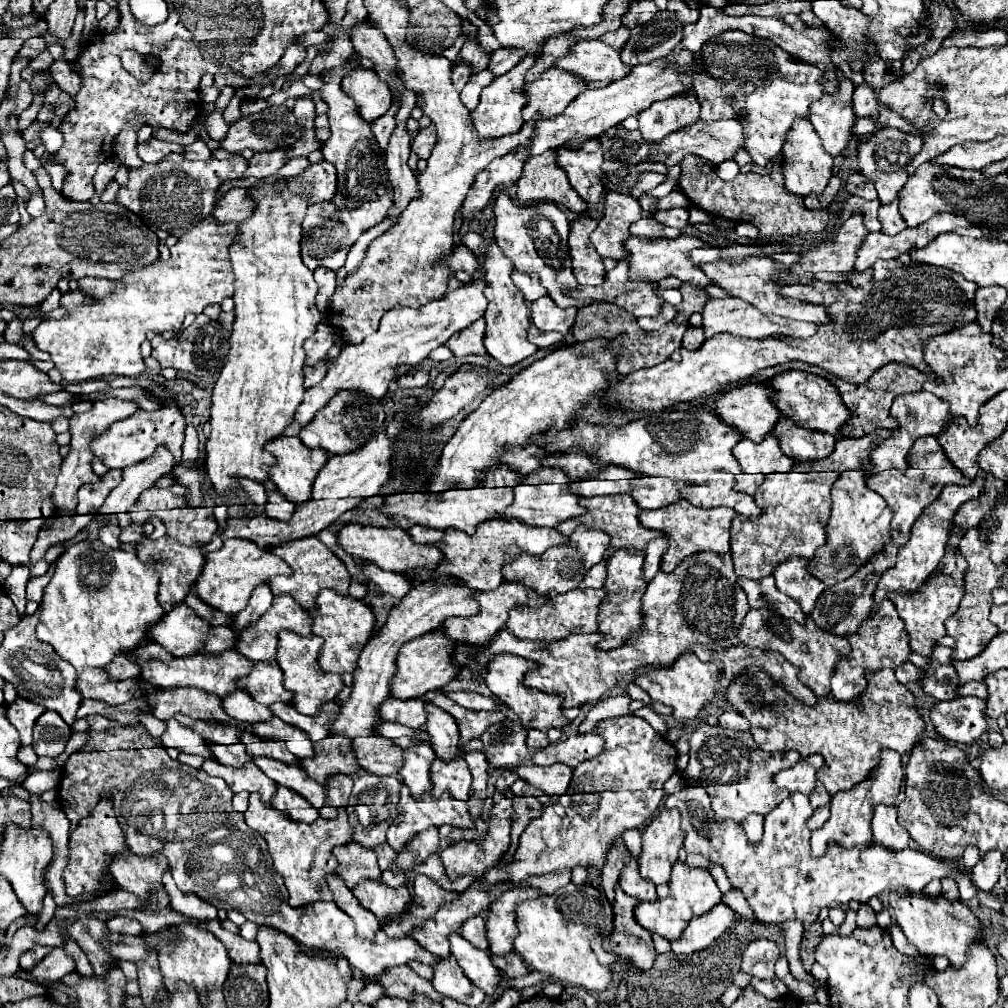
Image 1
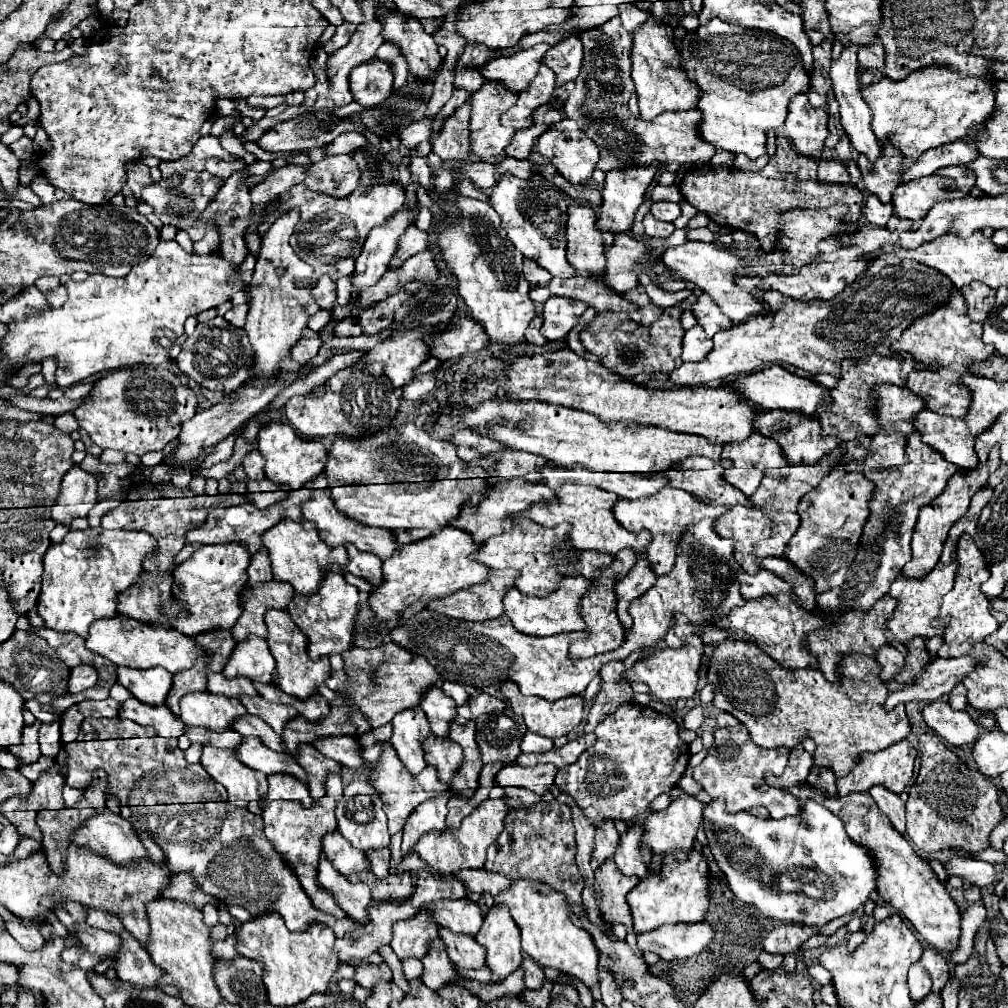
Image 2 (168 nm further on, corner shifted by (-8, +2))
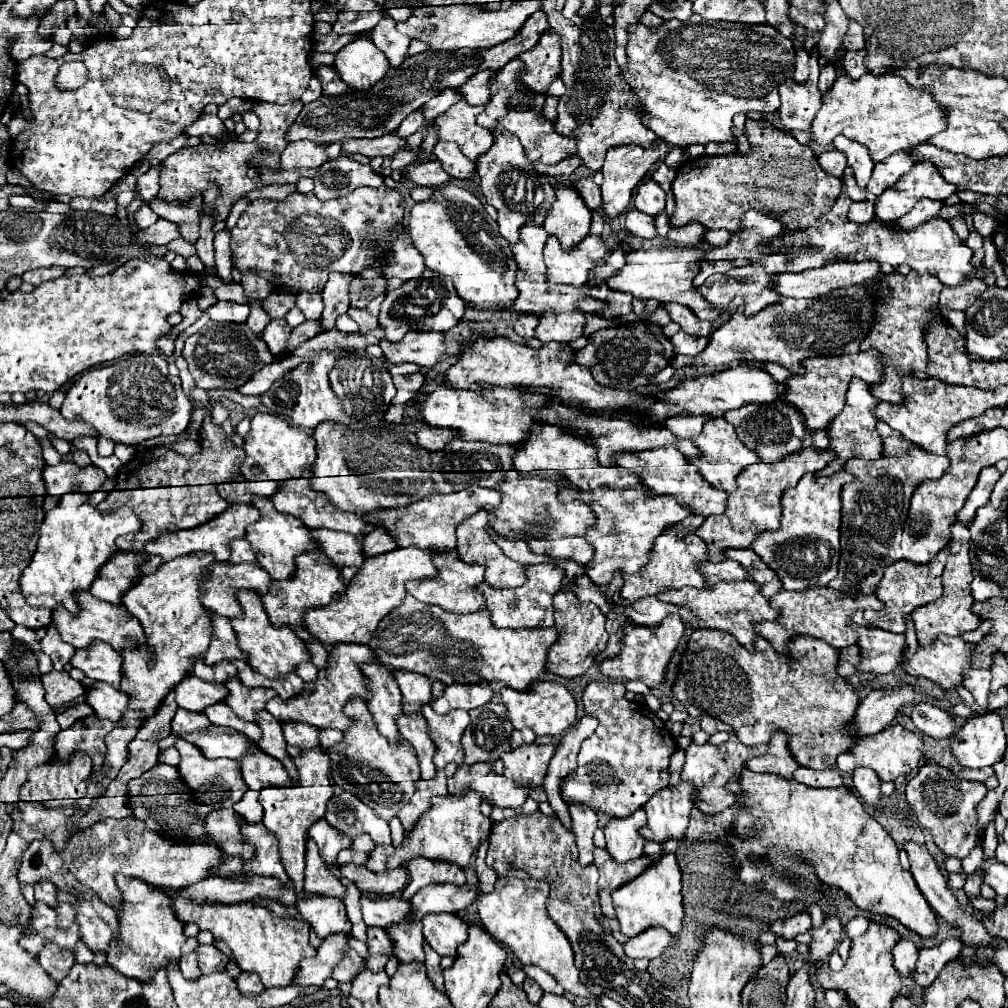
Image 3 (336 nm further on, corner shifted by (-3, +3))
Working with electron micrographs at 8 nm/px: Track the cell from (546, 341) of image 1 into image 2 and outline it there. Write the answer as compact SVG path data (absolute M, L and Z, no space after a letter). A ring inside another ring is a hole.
M534 317L532 323L530 323L530 327L524 333L524 337L526 337L528 343L532 343L532 345L544 345L546 343L546 339L540 335L540 327L542 327L542 319Z

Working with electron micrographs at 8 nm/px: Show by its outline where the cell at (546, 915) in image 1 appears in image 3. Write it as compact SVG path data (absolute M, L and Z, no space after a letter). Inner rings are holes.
M511 870L505 878L499 878L495 882L495 890L491 894L479 896L479 916L485 930L495 940L509 946L523 964L539 966L541 970L553 974L567 992L587 1000L595 1000L591 992L585 988L585 984L581 984L579 980L569 938L565 936L565 932L561 932L561 928L557 928L557 924L551 920L545 908L547 898L549 898L547 882L533 880L521 870Z

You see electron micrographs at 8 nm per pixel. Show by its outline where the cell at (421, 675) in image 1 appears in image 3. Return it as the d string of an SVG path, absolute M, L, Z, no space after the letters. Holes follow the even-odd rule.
M335 644L333 648L329 648L329 660L327 666L323 670L319 670L319 676L315 682L305 684L305 692L301 696L295 696L293 700L279 700L273 698L267 702L267 712L273 714L279 722L285 720L295 720L295 722L305 722L317 728L337 728L337 730L345 730L349 728L349 724L353 724L353 720L349 720L349 716L345 716L343 708L349 700L353 700L355 696L369 700L369 688L363 682L363 672L361 672L361 664L371 664L377 662L377 656L373 656L373 650L369 646L361 646L361 644Z

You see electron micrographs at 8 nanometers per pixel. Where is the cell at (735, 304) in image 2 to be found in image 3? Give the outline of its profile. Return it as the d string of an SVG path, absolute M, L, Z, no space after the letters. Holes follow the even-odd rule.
M671 246L665 250L657 250L657 248L631 250L629 254L625 254L625 258L627 258L627 264L607 280L609 288L631 292L635 298L641 298L641 300L655 298L659 302L679 302L691 308L699 318L711 320L711 322L725 314L721 312L721 308L713 308L713 304L709 306L707 300L693 286L693 278L701 270L701 258L705 260L705 250L689 248L689 246Z

